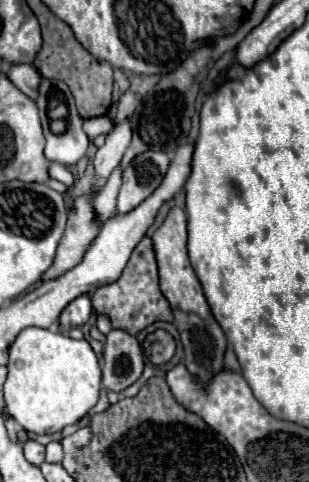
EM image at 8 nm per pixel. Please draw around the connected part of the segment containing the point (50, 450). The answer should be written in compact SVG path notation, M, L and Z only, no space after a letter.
M50 442L46 446L46 462L54 462L54 464L60 464L62 462L62 444L60 442Z

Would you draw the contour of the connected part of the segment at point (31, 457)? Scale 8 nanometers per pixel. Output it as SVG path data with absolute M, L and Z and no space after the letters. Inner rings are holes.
M28 440L28 442L24 444L24 456L26 456L26 460L28 460L30 464L40 466L40 464L44 462L44 446L38 444L36 440Z

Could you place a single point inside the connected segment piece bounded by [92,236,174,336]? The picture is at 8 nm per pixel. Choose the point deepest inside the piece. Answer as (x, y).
(134, 301)

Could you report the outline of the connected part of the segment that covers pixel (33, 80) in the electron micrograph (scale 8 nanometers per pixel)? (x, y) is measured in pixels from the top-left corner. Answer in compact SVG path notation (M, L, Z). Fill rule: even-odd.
M10 64L6 76L20 92L24 92L28 98L36 100L36 90L38 90L38 84L42 78L32 64Z

